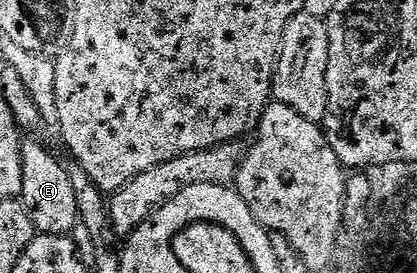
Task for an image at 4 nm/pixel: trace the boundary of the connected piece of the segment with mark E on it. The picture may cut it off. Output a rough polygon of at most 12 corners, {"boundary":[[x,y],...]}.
{"boundary":[[44,144],[22,145],[20,202],[35,232],[70,235],[72,177]]}

